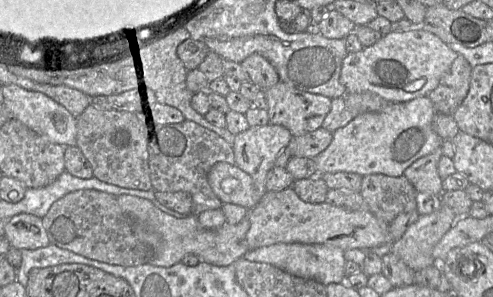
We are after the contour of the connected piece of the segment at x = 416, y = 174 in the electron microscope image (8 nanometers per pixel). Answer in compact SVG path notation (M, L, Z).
M437 148L405 169L404 176L412 183L417 192L427 192L434 195L443 193L442 179L437 168L442 155L441 148Z

